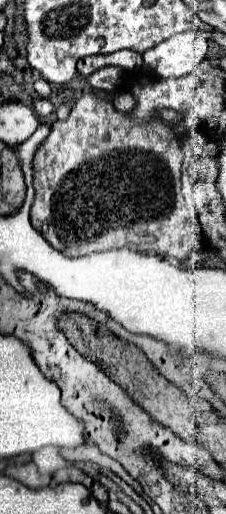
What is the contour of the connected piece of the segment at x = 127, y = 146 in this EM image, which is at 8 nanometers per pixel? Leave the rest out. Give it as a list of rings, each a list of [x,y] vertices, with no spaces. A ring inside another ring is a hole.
[[[92,91],[82,93],[74,103],[70,117],[52,123],[48,137],[32,159],[34,203],[30,209],[30,221],[54,249],[68,257],[108,251],[110,245],[122,245],[136,247],[138,251],[150,249],[162,257],[170,255],[182,261],[192,253],[202,237],[200,223],[196,237],[198,213],[182,193],[182,159],[182,141],[168,125],[162,125],[160,121],[134,125],[134,121],[118,113],[106,97],[98,97]],[[90,137],[96,139],[96,147],[90,147]]]

